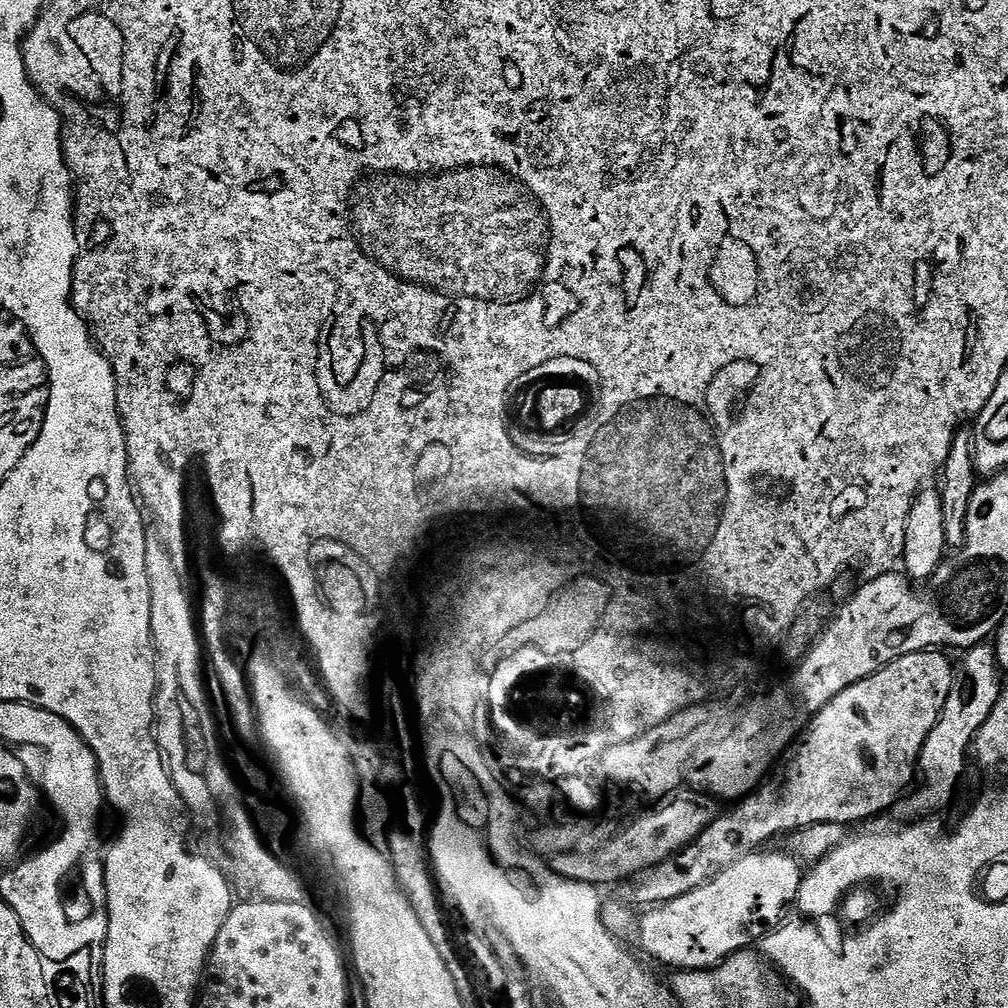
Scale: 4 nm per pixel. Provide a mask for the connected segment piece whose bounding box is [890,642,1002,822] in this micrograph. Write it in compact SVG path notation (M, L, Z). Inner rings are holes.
M991 643L978 644L963 653L964 661L958 664L946 706L924 743L920 752L918 765L918 783L903 798L892 805L891 815L896 815L900 822L916 822L928 818L931 812L944 808L952 800L960 779L964 776L964 763L970 760L970 749L977 734L990 718L998 702L1002 685L1000 685L1000 659ZM920 780L920 785L919 784ZM916 788L916 789L915 789Z

